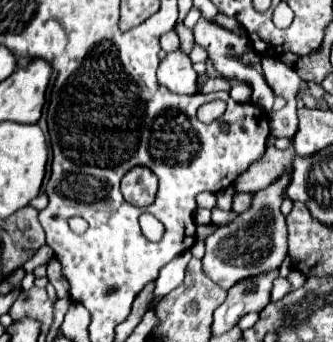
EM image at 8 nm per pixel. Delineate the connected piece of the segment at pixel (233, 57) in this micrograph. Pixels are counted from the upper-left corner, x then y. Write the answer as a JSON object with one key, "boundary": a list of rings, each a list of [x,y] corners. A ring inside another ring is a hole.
{"boundary":[[[200,19],[200,21],[196,23],[196,27],[194,27],[194,37],[196,37],[196,43],[208,53],[208,59],[212,61],[212,65],[214,65],[214,69],[220,73],[220,77],[224,77],[226,81],[248,81],[248,83],[252,83],[252,87],[254,87],[254,89],[252,89],[252,103],[258,105],[258,107],[262,107],[262,109],[268,111],[268,113],[272,111],[274,93],[270,91],[270,87],[268,87],[268,83],[264,81],[262,73],[258,73],[254,67],[246,67],[246,65],[242,63],[242,59],[240,59],[244,53],[252,51],[248,37],[236,35],[236,33],[232,33],[232,31],[226,31],[226,29],[222,29],[222,27],[214,25],[210,19]]]}

